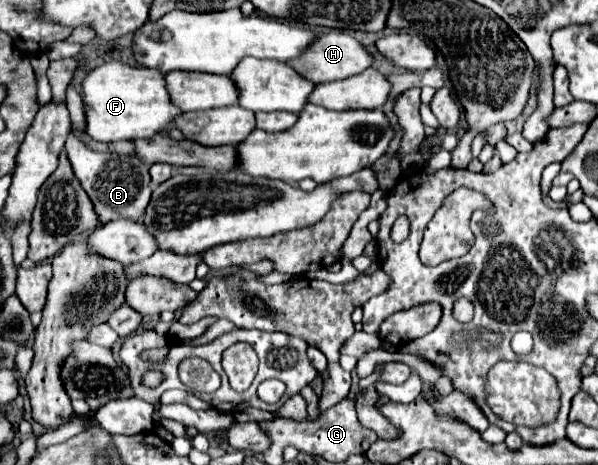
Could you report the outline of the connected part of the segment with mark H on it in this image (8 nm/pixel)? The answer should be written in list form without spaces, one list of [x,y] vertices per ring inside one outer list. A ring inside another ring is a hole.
[[[328,32],[328,34],[322,34],[314,44],[312,48],[308,48],[300,58],[296,60],[290,60],[288,64],[298,72],[302,74],[304,78],[320,84],[320,82],[332,82],[332,80],[340,80],[340,78],[350,78],[350,76],[356,76],[364,70],[368,70],[372,66],[374,58],[372,54],[356,40],[352,38],[350,34],[344,34],[344,32]]]

